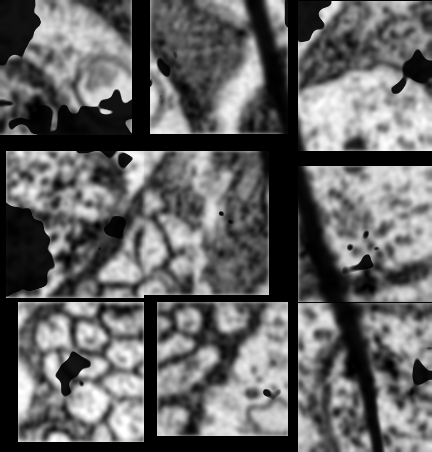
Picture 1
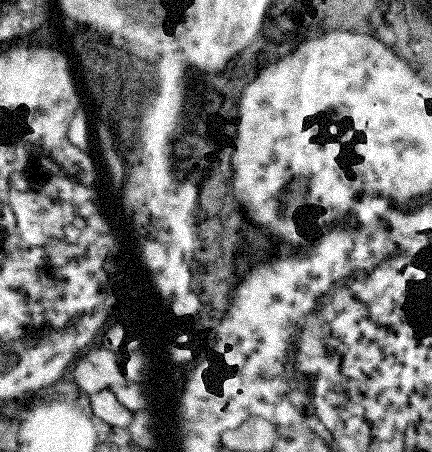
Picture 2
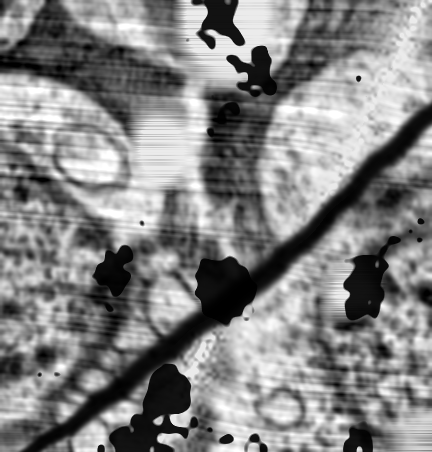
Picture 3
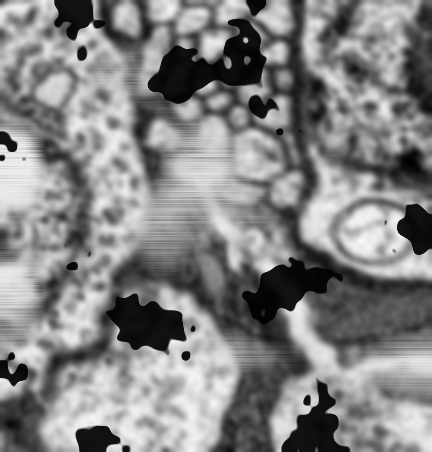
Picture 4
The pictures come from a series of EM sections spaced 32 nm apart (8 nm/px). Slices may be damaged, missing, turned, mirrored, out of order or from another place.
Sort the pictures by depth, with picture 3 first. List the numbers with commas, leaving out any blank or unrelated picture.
3, 1, 2, 4

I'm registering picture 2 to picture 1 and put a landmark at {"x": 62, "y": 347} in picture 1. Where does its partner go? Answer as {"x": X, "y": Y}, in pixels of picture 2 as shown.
{"x": 115, "y": 385}

